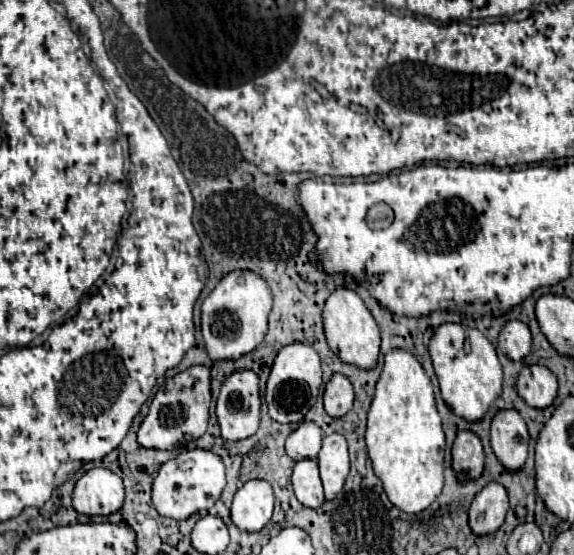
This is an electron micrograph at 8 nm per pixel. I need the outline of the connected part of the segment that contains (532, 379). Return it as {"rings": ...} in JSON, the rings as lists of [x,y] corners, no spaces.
{"rings":[[[525,365],[517,375],[517,393],[531,407],[549,407],[557,395],[557,377],[543,365]]]}

